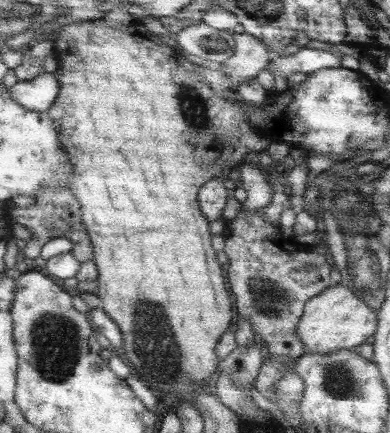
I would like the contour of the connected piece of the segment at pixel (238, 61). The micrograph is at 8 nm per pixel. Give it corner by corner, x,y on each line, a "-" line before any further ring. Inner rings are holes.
234,34
236,36
236,54
222,64
224,70
230,74
234,90
238,90
240,84
246,84
248,80
256,78
262,70
266,70
272,64
272,50
266,42
252,34

